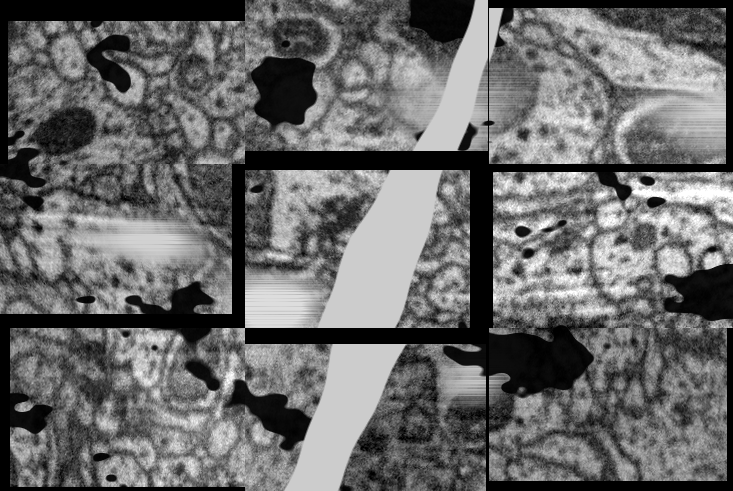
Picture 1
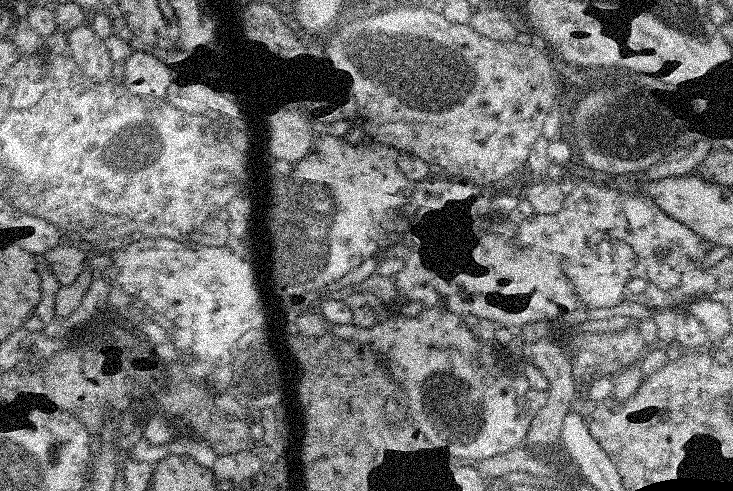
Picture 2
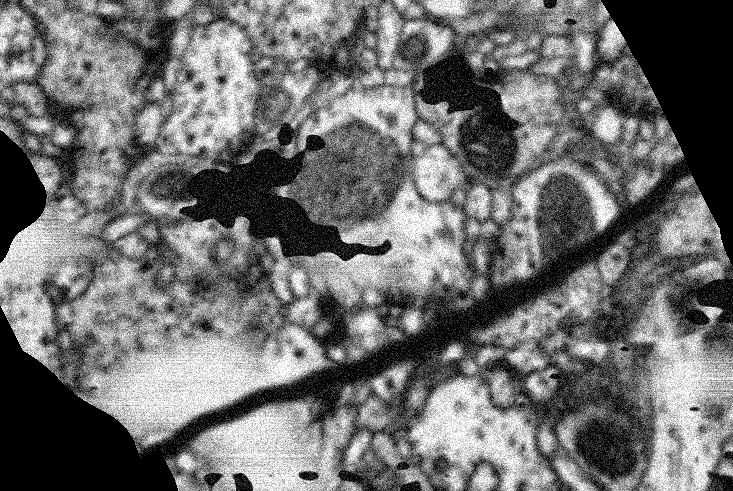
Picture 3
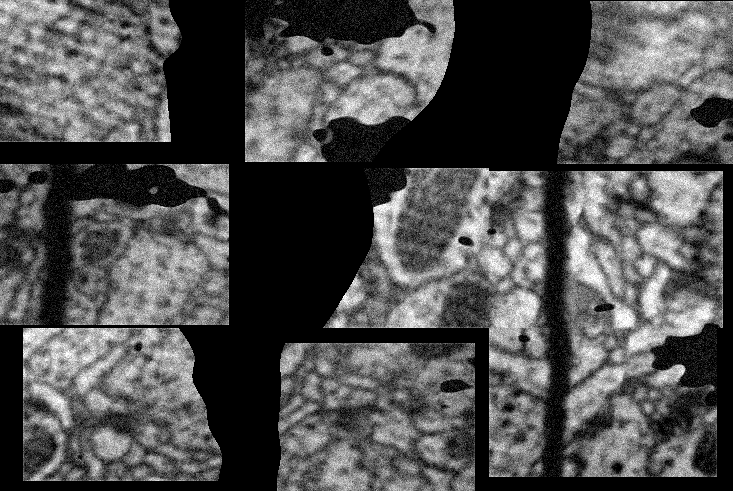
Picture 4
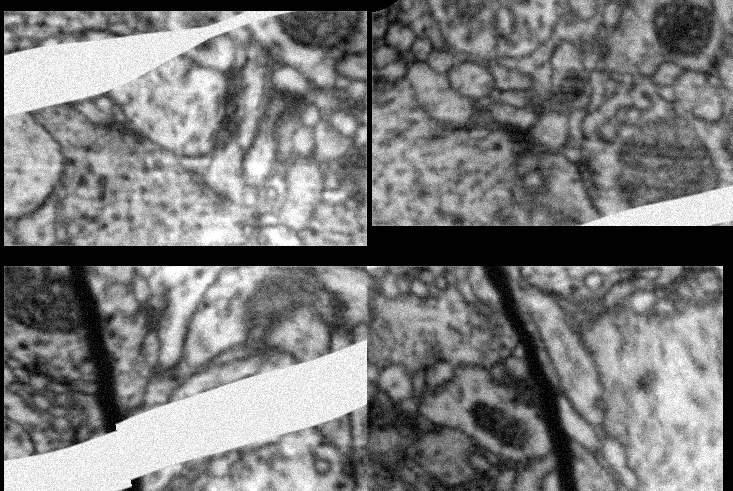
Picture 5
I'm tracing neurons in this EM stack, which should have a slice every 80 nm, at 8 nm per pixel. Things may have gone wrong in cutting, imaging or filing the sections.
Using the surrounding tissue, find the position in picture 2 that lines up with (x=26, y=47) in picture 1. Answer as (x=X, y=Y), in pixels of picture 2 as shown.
(x=40, y=37)

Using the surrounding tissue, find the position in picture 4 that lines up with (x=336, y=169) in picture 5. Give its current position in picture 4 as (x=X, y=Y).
(x=713, y=293)

